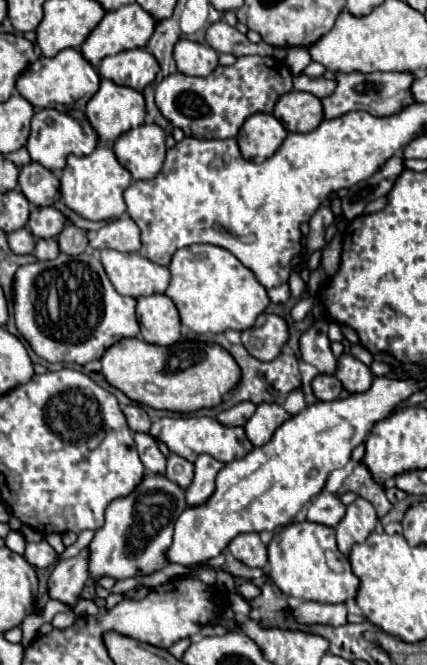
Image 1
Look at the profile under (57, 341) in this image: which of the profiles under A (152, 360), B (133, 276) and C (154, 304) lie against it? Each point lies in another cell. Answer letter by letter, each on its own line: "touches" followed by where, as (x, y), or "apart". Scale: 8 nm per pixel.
A: touches (115, 343)
B: touches (111, 281)
C: touches (136, 317)

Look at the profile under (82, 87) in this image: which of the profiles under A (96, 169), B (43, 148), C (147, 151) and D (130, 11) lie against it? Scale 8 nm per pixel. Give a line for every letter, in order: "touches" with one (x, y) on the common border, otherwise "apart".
A: apart
B: touches (45, 108)
C: apart
D: touches (86, 59)

